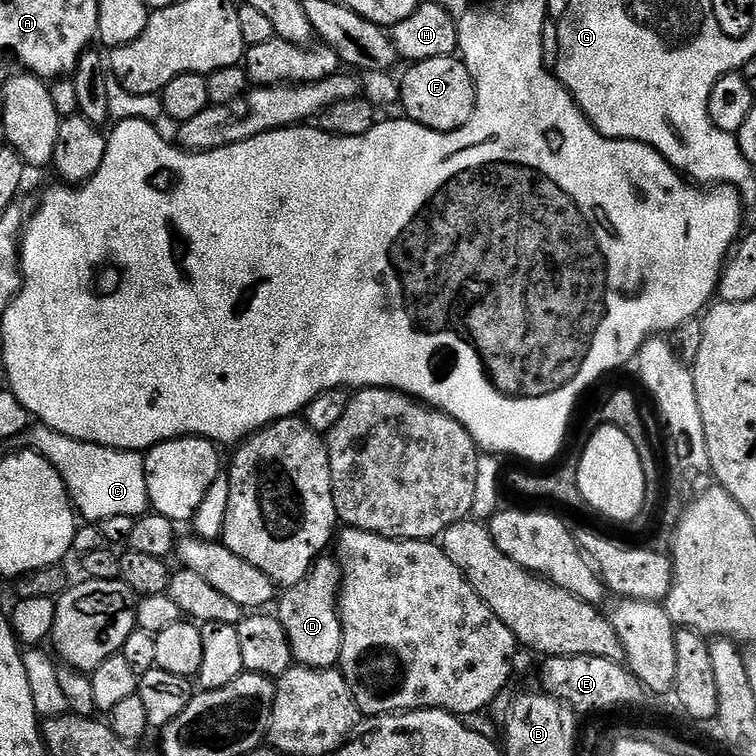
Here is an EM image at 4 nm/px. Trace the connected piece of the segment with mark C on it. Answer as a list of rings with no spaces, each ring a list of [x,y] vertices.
[[[65,439],[62,475],[72,507],[85,521],[99,522],[106,518],[141,517],[149,511],[146,470],[140,452],[124,452],[85,440]]]

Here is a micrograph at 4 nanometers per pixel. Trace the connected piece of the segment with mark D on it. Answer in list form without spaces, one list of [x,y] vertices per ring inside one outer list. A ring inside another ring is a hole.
[[[325,554],[312,563],[312,569],[292,588],[283,589],[279,597],[278,619],[290,638],[292,659],[305,668],[334,668],[342,654],[342,622],[340,621],[340,566]]]

